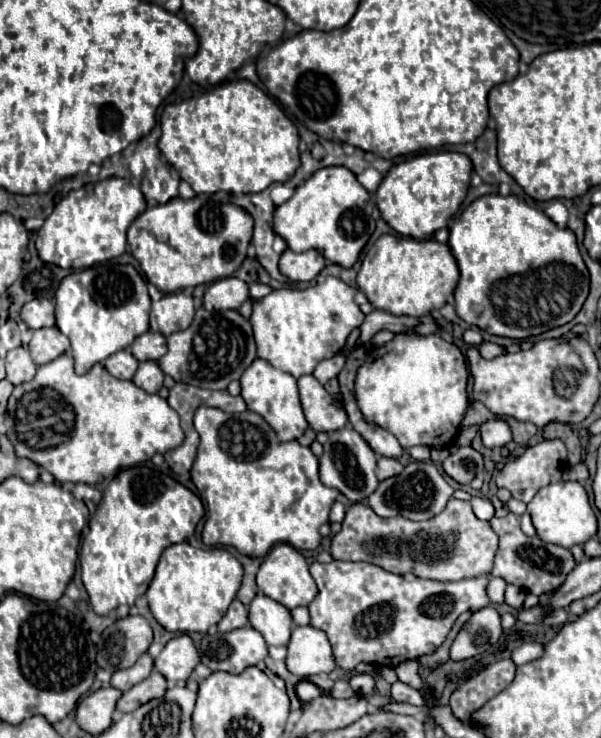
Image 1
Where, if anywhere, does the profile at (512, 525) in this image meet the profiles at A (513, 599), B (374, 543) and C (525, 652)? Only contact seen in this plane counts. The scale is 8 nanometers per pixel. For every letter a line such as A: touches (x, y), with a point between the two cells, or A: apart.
A: touches (517, 587)
B: touches (497, 547)
C: apart

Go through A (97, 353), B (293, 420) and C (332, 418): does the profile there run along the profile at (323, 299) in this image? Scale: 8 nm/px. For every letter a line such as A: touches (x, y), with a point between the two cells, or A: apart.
A: apart
B: touches (277, 368)
C: touches (304, 374)

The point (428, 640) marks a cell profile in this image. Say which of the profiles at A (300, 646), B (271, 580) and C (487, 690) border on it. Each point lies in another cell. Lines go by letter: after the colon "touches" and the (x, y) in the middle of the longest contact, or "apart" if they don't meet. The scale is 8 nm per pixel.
A: touches (328, 641)
B: touches (315, 584)
C: apart

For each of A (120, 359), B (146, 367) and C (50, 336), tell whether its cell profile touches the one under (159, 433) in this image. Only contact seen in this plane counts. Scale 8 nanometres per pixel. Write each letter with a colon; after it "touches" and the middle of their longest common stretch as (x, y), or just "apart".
A: touches (113, 375)
B: touches (143, 388)
C: touches (53, 359)

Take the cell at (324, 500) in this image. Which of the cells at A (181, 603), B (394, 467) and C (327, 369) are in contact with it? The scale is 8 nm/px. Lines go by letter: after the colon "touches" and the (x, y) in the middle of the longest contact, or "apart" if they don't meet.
A: touches (213, 547)
B: apart
C: apart

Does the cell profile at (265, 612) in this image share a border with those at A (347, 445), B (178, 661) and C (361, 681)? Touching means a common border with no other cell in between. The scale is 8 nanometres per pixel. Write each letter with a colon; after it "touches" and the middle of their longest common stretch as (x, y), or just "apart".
A: apart
B: apart
C: apart

